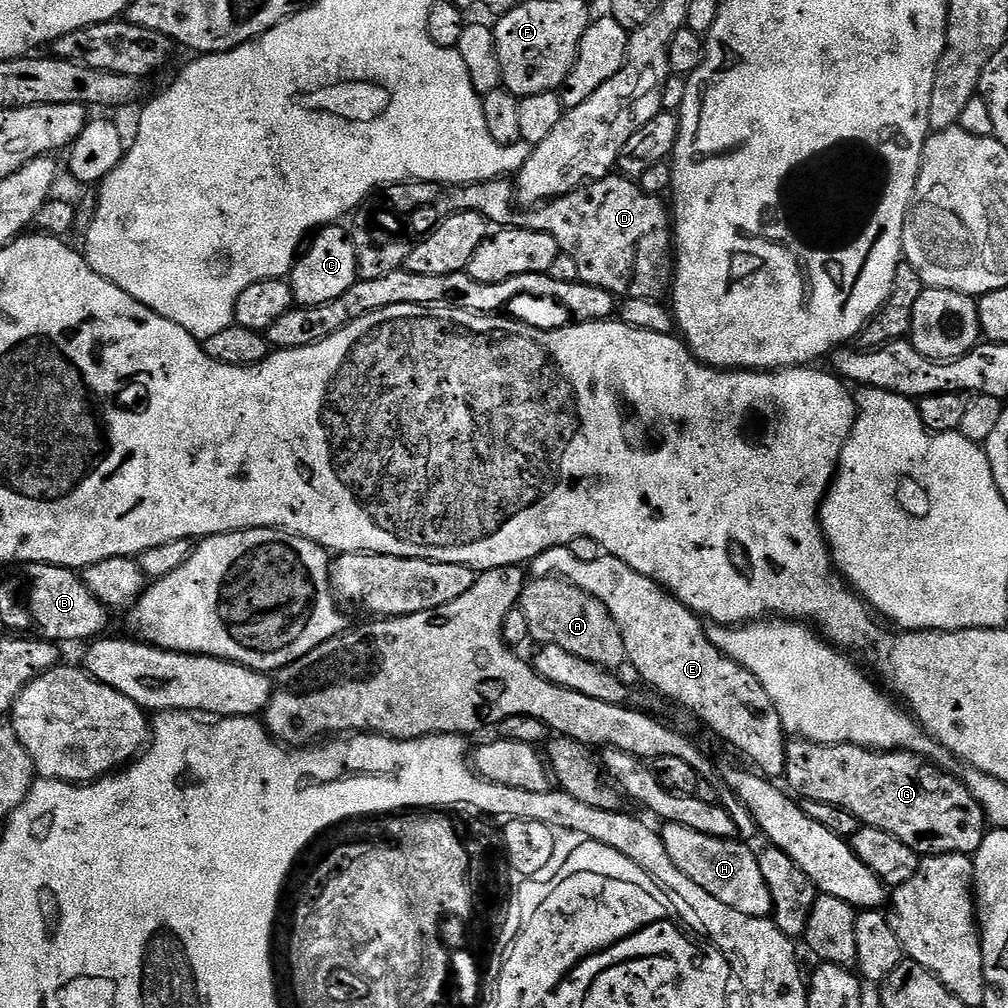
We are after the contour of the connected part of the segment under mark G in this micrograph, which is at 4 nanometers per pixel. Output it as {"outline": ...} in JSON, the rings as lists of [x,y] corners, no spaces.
{"outline":[[[792,738],[788,740],[783,779],[788,780],[787,787],[801,801],[813,800],[838,806],[854,814],[861,825],[894,834],[898,842],[906,842],[906,846],[919,852],[921,857],[938,854],[972,856],[982,846],[986,835],[984,811],[967,783],[961,777],[959,780],[943,772],[936,762],[914,752],[881,752],[857,744],[816,744],[813,740]]]}

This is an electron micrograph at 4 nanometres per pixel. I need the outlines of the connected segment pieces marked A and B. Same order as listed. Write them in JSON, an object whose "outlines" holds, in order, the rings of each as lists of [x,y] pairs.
{"outlines":[[[[559,576],[532,578],[525,583],[518,607],[526,614],[528,634],[537,645],[553,644],[570,650],[586,662],[594,662],[609,670],[625,667],[628,655],[622,634],[606,606],[586,590]]],[[[38,564],[31,569],[32,585],[26,588],[27,608],[32,613],[32,623],[43,639],[91,641],[99,637],[108,624],[109,609],[104,607],[84,585],[83,579],[73,569],[59,568],[56,564]]]]}

